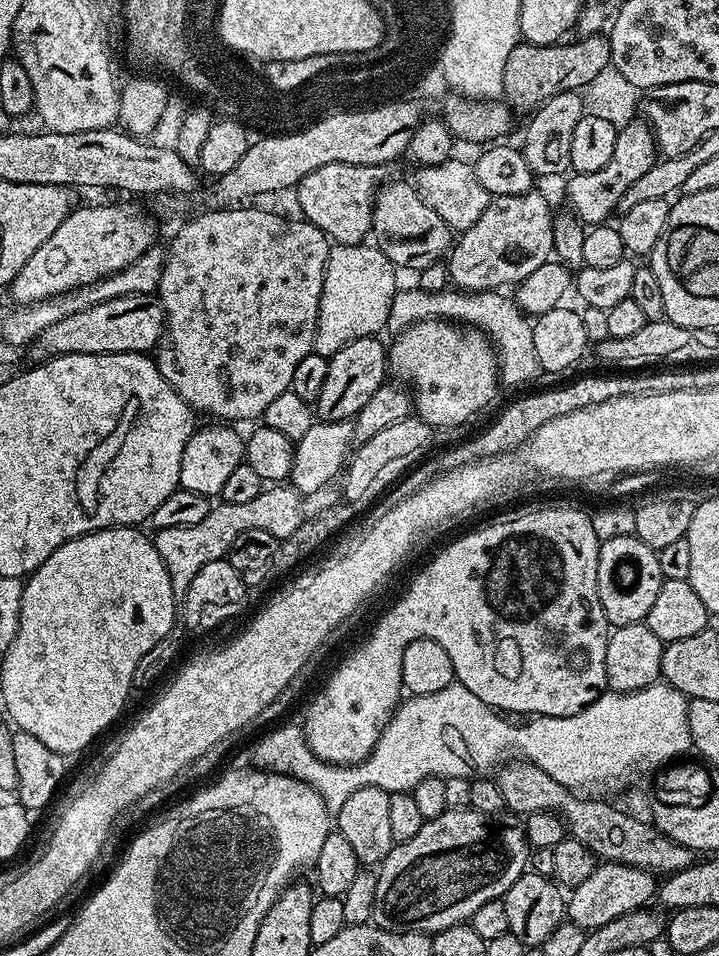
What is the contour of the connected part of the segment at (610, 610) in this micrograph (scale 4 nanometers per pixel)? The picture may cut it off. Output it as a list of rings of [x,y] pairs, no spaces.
[[[635,534],[603,541],[598,554],[598,598],[602,598],[609,625],[638,624],[647,617],[665,578],[657,549],[646,546]]]

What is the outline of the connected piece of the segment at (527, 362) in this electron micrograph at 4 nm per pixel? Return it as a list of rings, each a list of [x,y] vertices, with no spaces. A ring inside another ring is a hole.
[[[418,286],[397,289],[390,304],[386,330],[399,335],[410,325],[422,320],[446,319],[469,327],[479,328],[496,345],[498,376],[501,383],[520,386],[532,381],[542,369],[535,353],[533,321],[525,316],[513,297],[492,289],[490,291],[466,292],[447,288],[443,292],[422,291]]]

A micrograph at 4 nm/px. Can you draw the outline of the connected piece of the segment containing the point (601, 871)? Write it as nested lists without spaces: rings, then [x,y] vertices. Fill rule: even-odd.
[[[597,863],[594,874],[586,878],[578,887],[571,889],[566,900],[566,916],[571,923],[585,930],[598,926],[606,926],[614,918],[622,914],[630,914],[634,910],[645,907],[648,899],[655,897],[658,892],[658,880],[653,873],[626,866],[625,864]]]

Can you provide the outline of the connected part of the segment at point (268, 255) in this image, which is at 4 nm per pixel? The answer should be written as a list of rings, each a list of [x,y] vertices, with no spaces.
[[[237,206],[223,208],[217,212],[201,211],[201,216],[188,220],[176,232],[172,245],[167,245],[164,257],[164,269],[158,289],[158,299],[164,307],[166,331],[160,343],[154,349],[154,359],[162,378],[174,386],[179,396],[197,413],[209,412],[209,417],[219,418],[224,422],[238,419],[259,421],[263,417],[266,406],[278,398],[278,394],[289,391],[294,378],[294,370],[298,362],[306,358],[306,354],[314,351],[316,323],[318,322],[318,306],[322,298],[322,282],[328,265],[328,249],[330,241],[323,228],[316,228],[303,218],[287,220],[276,212],[267,212],[264,208],[248,208],[252,206]]]

